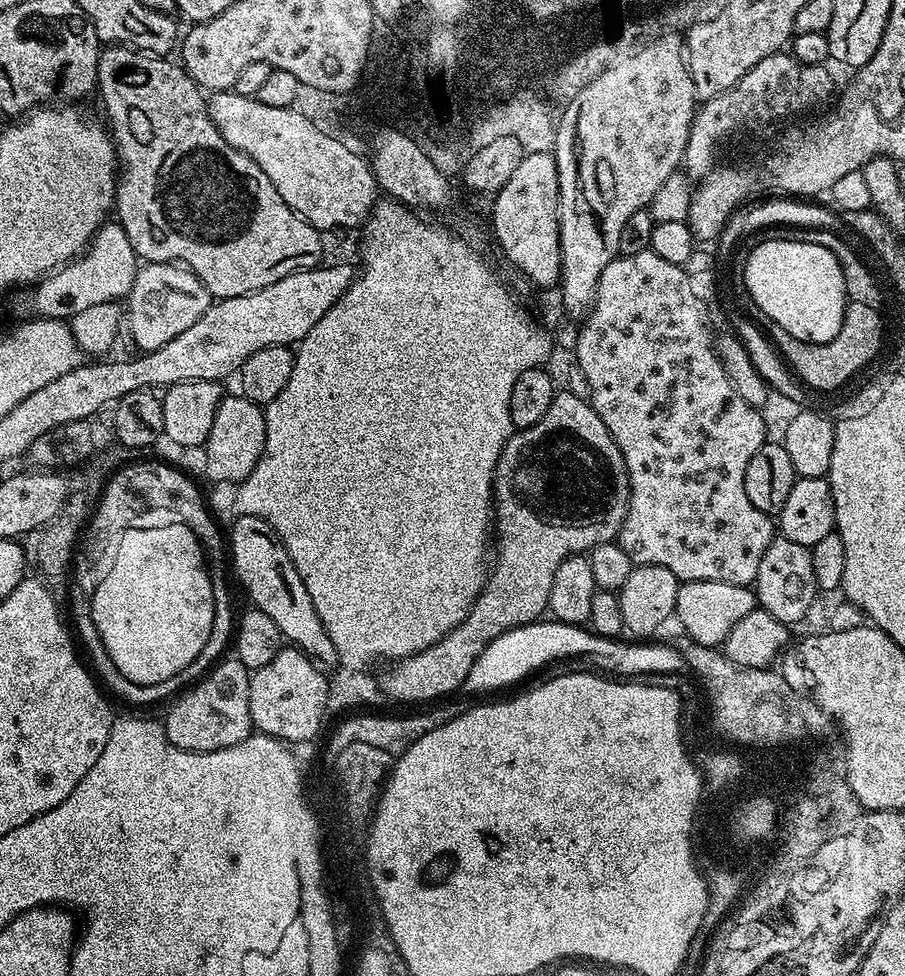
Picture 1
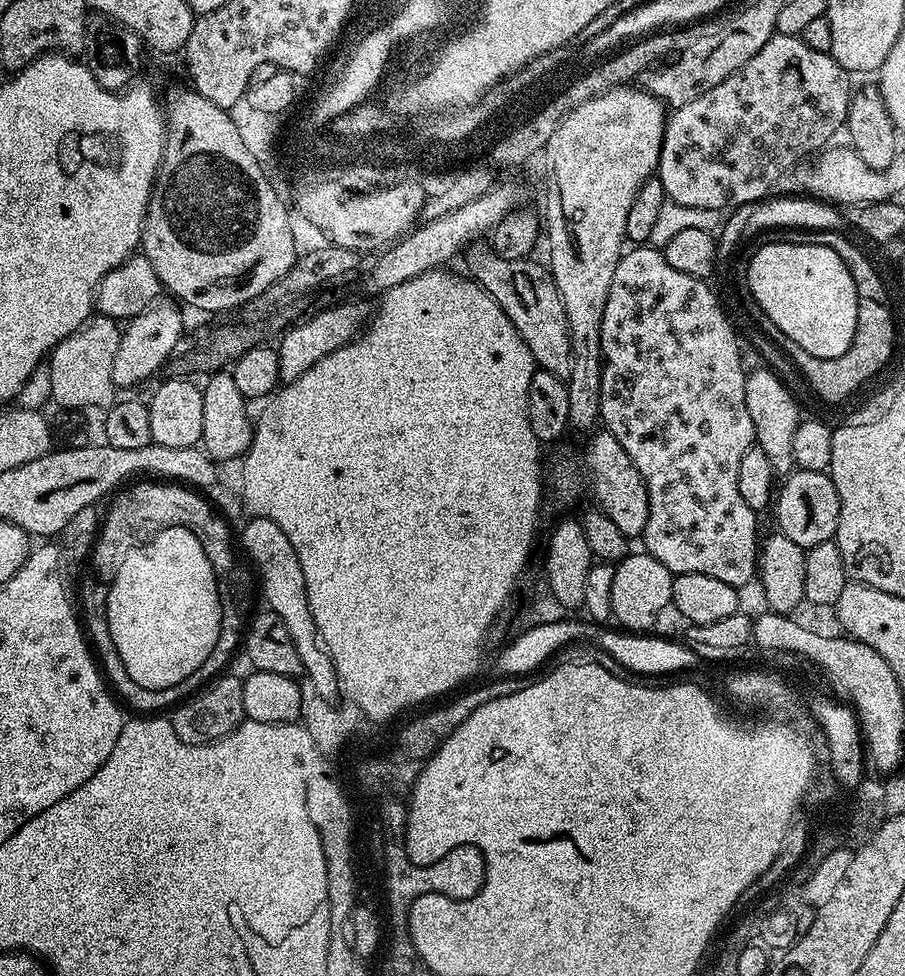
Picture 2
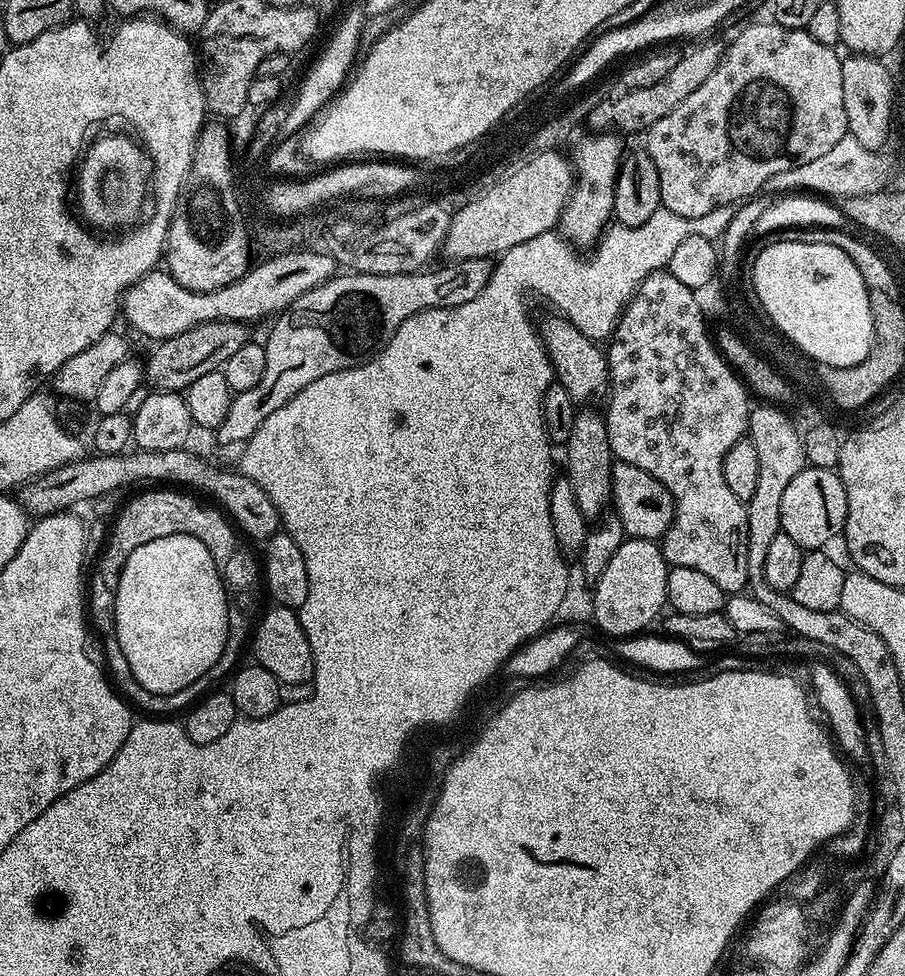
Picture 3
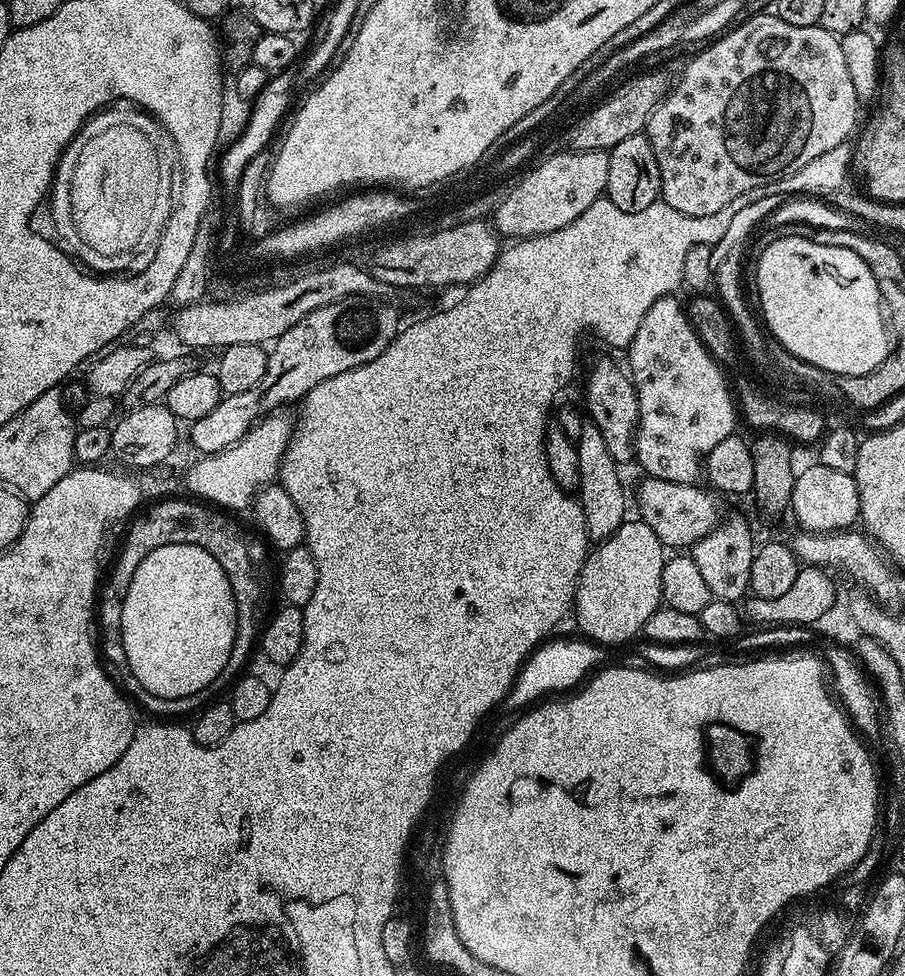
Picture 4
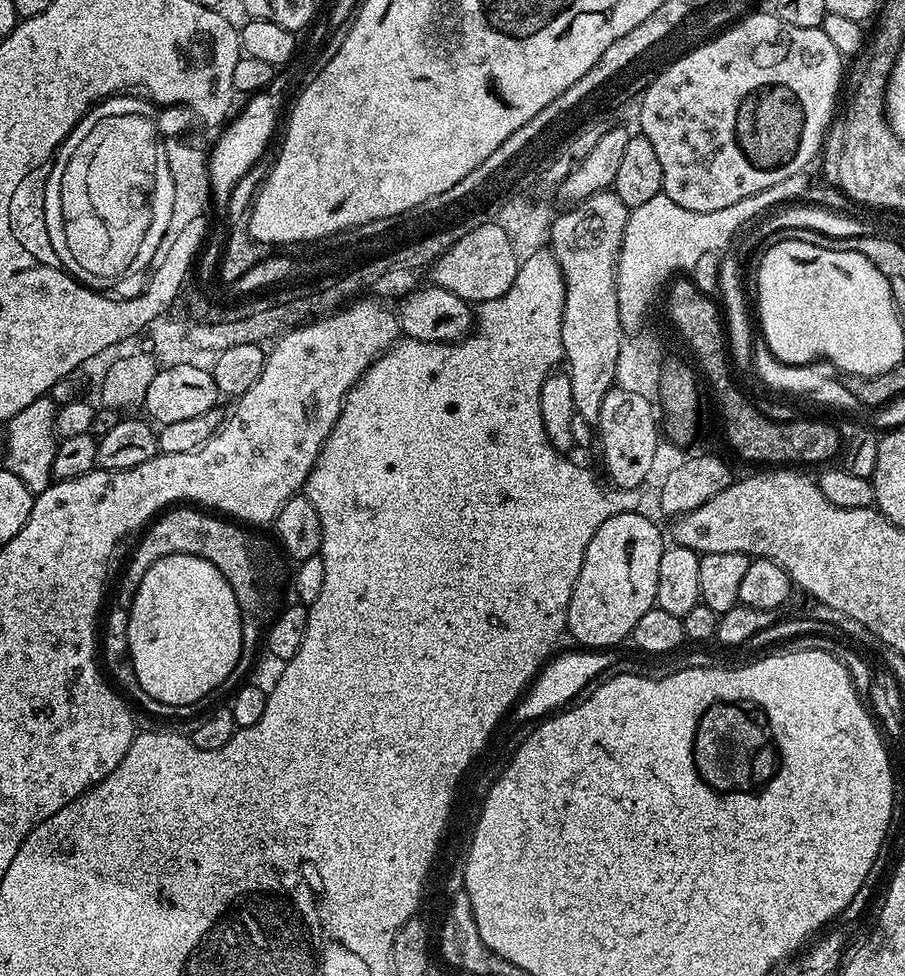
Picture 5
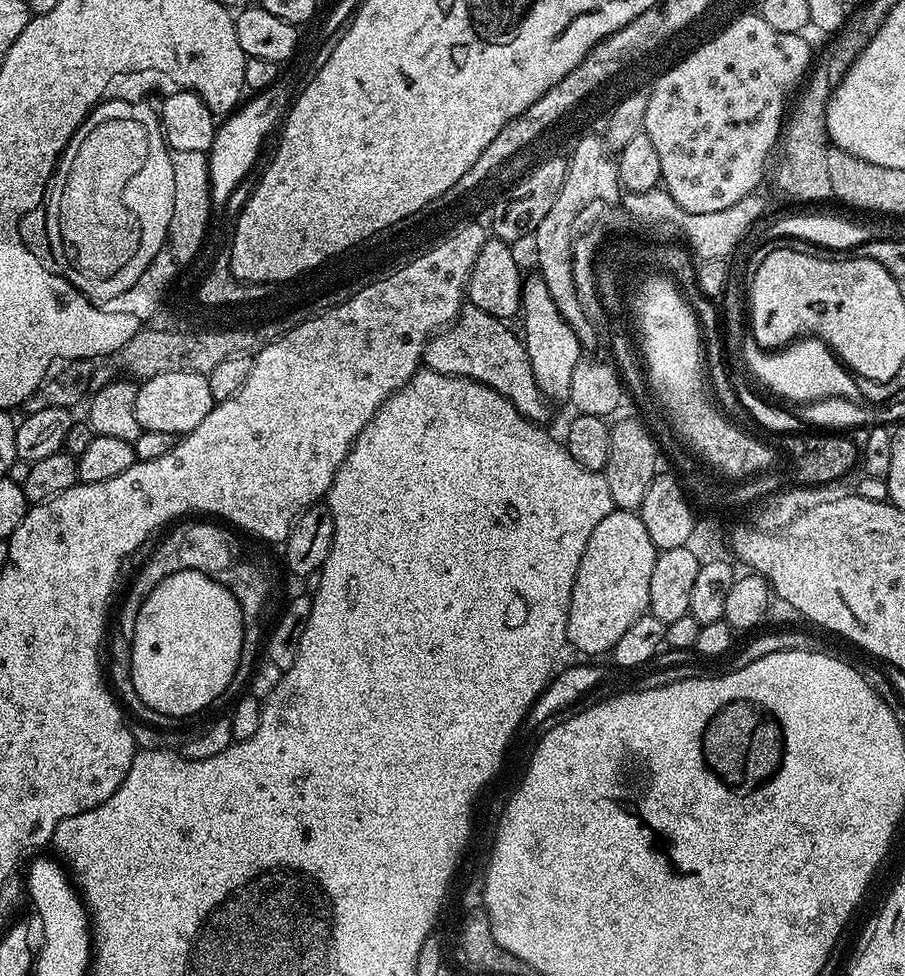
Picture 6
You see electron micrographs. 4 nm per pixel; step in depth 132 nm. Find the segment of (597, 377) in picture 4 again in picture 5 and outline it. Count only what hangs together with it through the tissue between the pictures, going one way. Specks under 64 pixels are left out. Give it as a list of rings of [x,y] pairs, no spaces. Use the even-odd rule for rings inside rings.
[[[613,386],[604,395],[598,425],[598,448],[600,444],[604,451],[604,468],[618,487],[636,488],[651,474],[656,464],[656,447],[660,444],[660,436],[662,440],[658,412],[652,402],[619,386]]]

